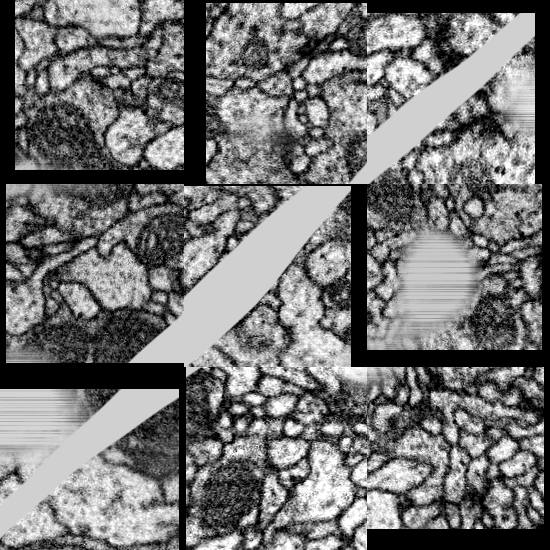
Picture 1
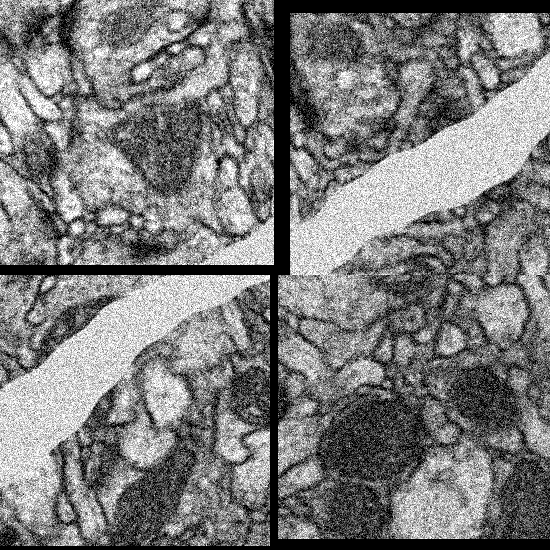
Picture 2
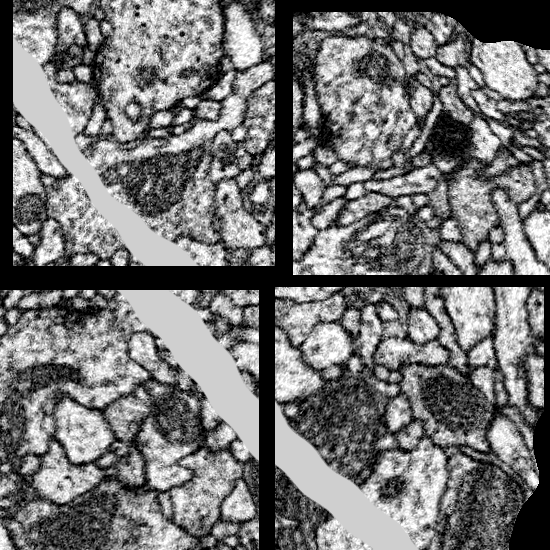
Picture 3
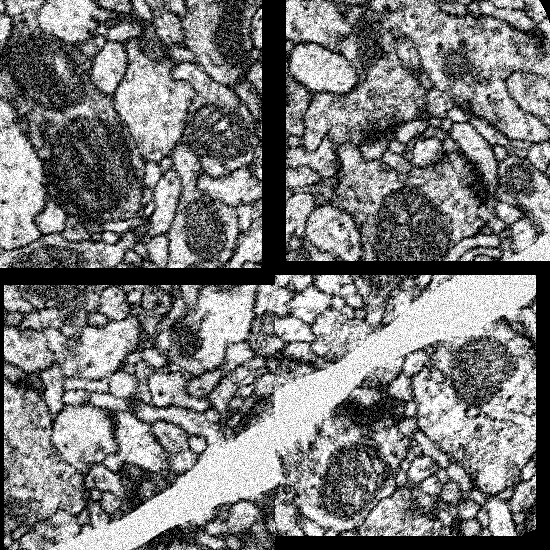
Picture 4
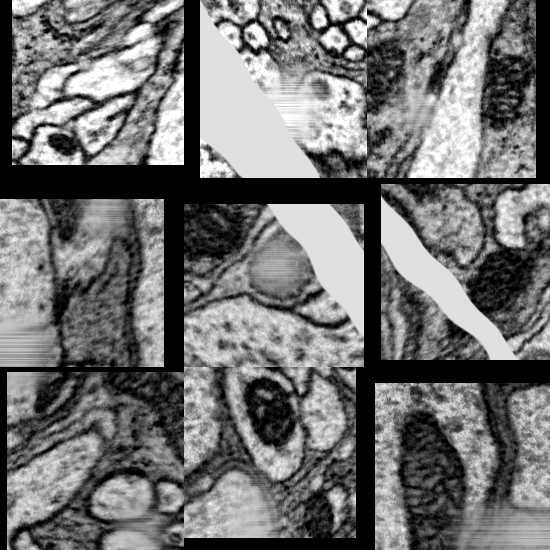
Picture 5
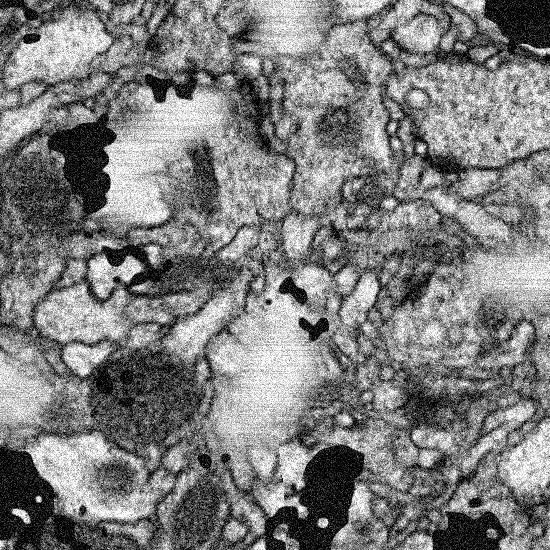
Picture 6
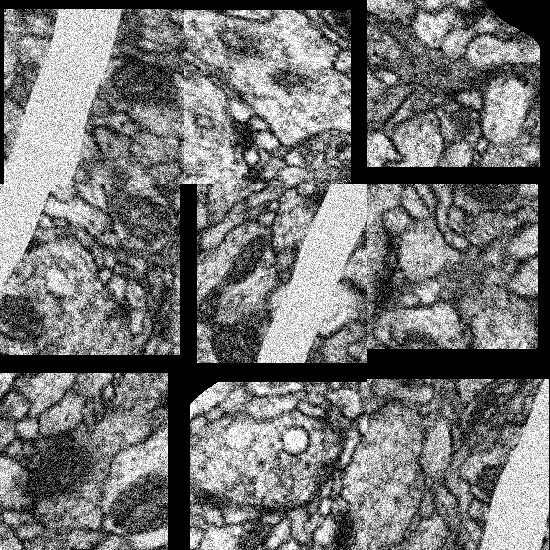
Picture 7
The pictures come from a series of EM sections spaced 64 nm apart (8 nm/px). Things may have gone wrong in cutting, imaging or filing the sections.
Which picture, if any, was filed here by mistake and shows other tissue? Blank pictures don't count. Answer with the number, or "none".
5

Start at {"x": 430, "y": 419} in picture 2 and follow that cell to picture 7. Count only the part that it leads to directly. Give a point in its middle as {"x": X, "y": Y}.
{"x": 79, "y": 539}

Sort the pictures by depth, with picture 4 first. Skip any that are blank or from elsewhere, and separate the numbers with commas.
4, 1, 2, 3, 6, 7

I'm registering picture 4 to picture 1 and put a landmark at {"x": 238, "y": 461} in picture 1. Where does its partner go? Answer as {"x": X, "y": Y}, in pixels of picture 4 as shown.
{"x": 73, "y": 259}

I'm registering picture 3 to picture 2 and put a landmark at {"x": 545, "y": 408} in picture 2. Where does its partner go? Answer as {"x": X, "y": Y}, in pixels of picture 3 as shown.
{"x": 510, "y": 407}

